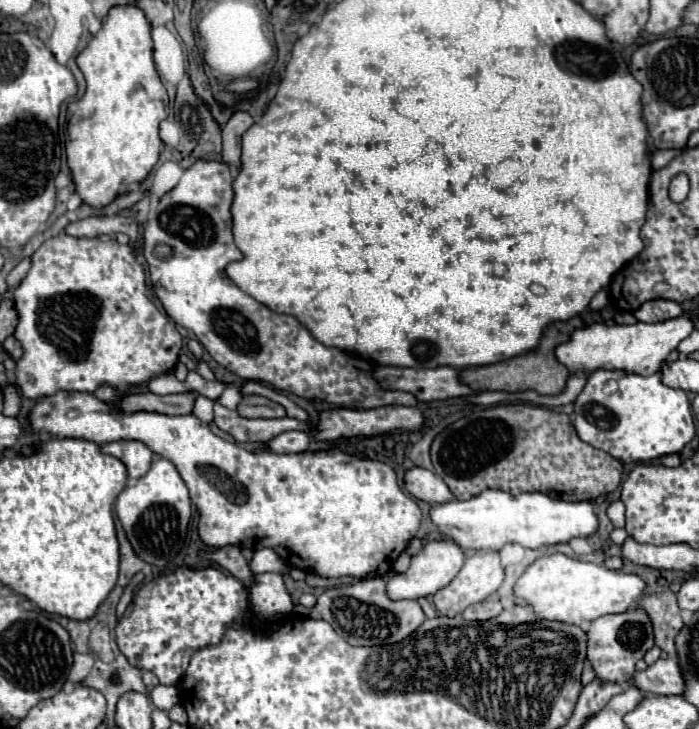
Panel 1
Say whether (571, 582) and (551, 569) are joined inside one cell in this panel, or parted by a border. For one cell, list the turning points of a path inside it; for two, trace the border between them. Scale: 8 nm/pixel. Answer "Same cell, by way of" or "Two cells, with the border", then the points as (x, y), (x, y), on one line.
Same cell, by way of (561, 577)

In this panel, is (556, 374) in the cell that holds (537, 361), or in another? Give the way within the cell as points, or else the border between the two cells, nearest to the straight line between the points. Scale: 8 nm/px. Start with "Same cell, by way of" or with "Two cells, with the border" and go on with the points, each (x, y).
Same cell, by way of (545, 369)

